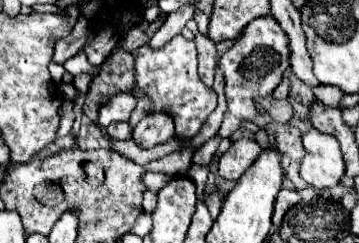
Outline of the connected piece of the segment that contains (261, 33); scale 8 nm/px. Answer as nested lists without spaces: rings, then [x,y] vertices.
[[[264,16],[264,18],[256,18],[252,20],[242,36],[236,38],[236,44],[220,58],[220,70],[224,72],[224,92],[226,92],[226,102],[228,102],[228,110],[224,114],[224,122],[222,128],[218,130],[218,134],[214,138],[210,138],[208,142],[204,142],[192,158],[192,164],[200,164],[200,166],[208,166],[212,156],[216,154],[216,148],[220,144],[222,138],[232,136],[234,130],[240,128],[242,120],[250,120],[256,116],[256,106],[254,106],[254,98],[256,96],[268,96],[272,94],[272,90],[280,84],[280,80],[284,78],[286,70],[290,68],[290,54],[288,54],[288,36],[284,36],[284,30],[280,28],[280,24],[272,18],[272,16]]]

